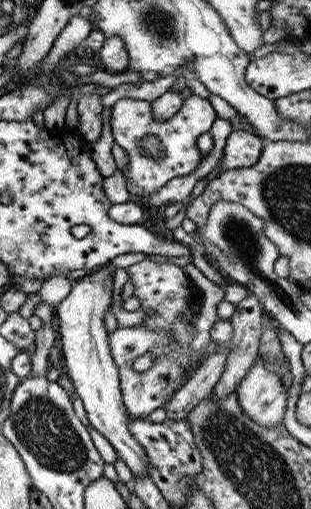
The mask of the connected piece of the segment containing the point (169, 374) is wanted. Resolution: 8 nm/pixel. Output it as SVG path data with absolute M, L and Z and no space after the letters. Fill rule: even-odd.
M136 324L135 326L118 328L116 327L112 332L107 333L108 343L110 346L110 353L112 359L115 361L116 369L118 369L118 379L119 379L119 389L121 390L121 397L124 408L129 415L134 416L134 418L146 418L154 409L164 408L166 403L171 398L174 391L177 388L182 387L183 379L188 375L187 372L196 371L198 366L192 369L188 367L189 364L189 346L179 347L173 337L171 336L171 331L169 329L147 329L141 324ZM150 352L155 359L155 362L150 366L148 372L134 371L132 369L134 360L140 357L143 353Z

